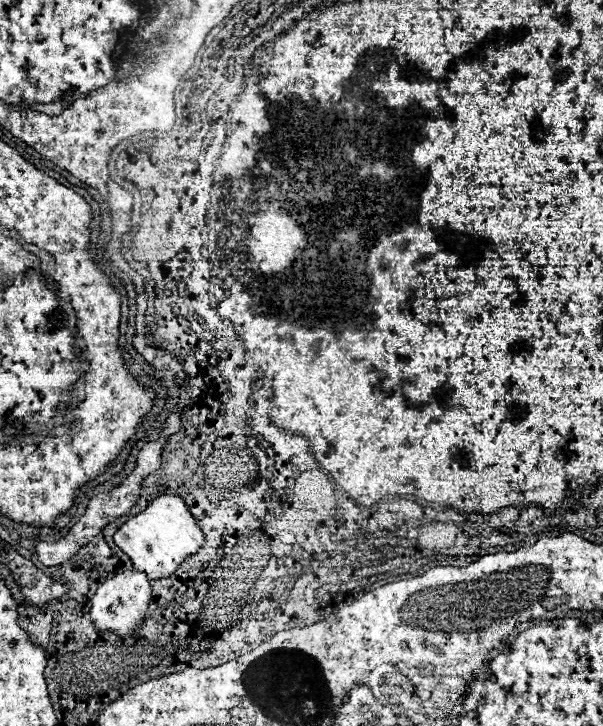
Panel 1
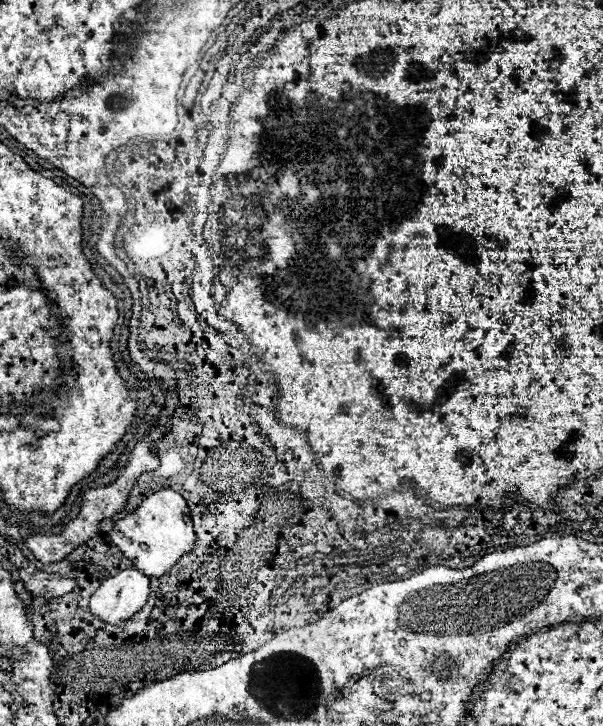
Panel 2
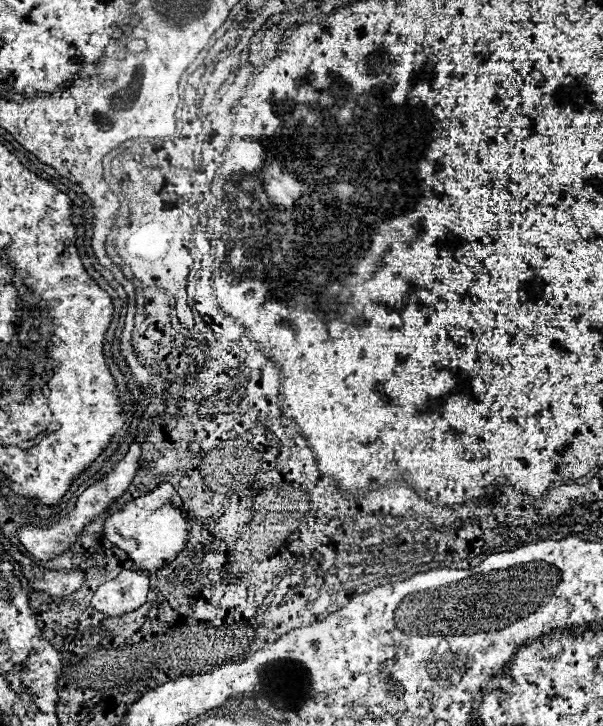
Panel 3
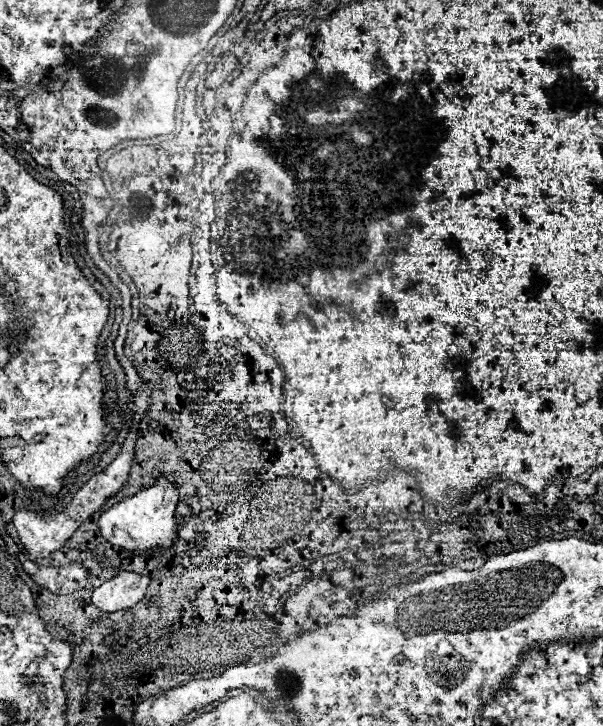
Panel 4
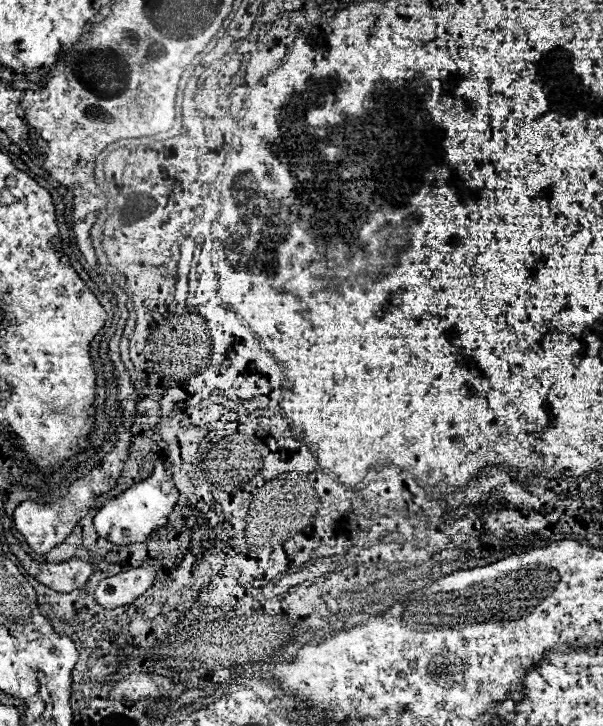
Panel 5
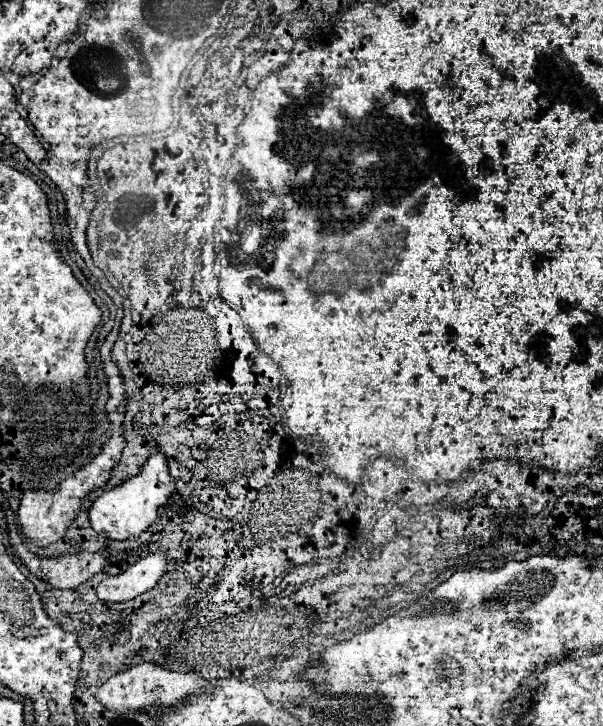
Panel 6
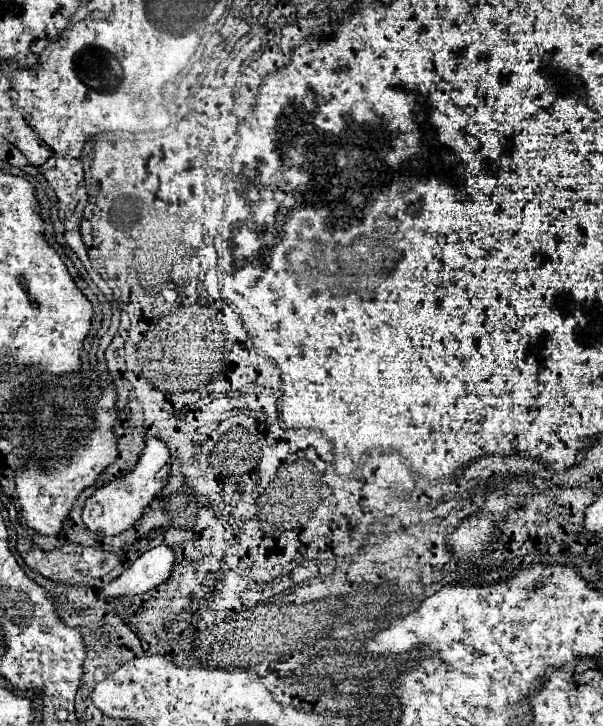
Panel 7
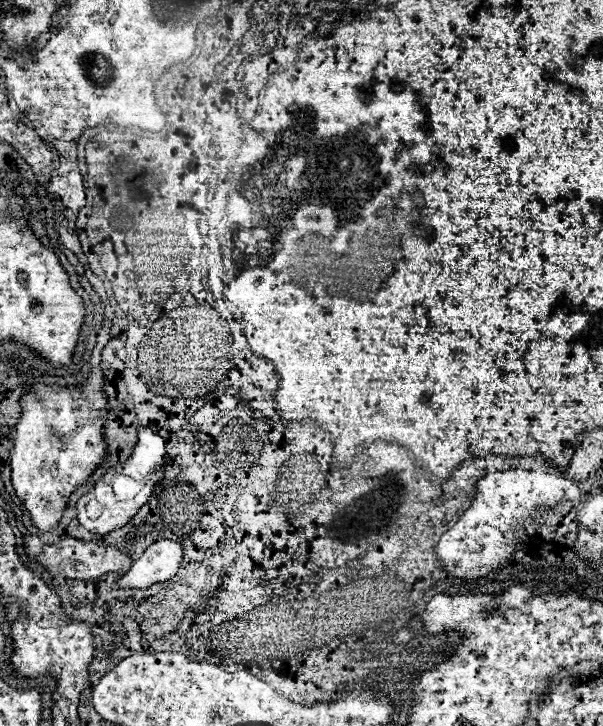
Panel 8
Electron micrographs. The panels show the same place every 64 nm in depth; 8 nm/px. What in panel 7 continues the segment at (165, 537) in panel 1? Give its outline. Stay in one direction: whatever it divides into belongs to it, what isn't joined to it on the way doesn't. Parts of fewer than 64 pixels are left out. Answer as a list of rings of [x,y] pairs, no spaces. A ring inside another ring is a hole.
[[[146,438],[146,446],[138,464],[126,476],[116,478],[110,484],[104,484],[94,496],[86,500],[84,510],[82,510],[84,524],[100,536],[118,536],[134,528],[138,520],[144,516],[144,510],[158,498],[158,494],[166,488],[170,480],[168,458],[170,458],[168,448],[160,440]]]

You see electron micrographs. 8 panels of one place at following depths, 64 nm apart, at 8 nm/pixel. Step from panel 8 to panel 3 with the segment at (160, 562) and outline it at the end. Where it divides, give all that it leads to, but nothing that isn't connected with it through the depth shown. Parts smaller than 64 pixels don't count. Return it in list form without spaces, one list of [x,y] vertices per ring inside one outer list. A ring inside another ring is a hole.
[[[122,570],[116,578],[98,586],[92,596],[92,608],[108,618],[124,616],[138,610],[146,602],[146,594],[148,576],[134,570]]]

